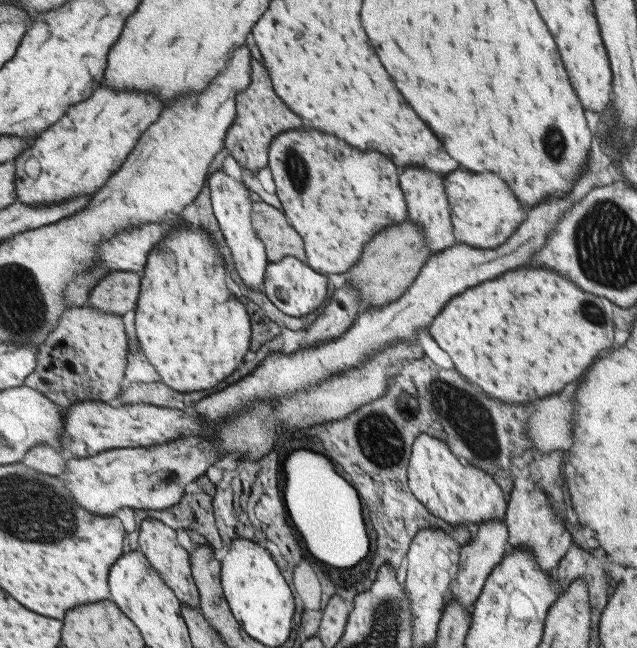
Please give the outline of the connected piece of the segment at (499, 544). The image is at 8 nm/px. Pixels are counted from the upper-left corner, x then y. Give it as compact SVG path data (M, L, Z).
M485 522L477 528L477 534L473 540L467 541L459 549L458 569L456 583L451 587L452 598L460 602L462 607L471 608L481 592L487 575L508 551L508 530L504 522Z

